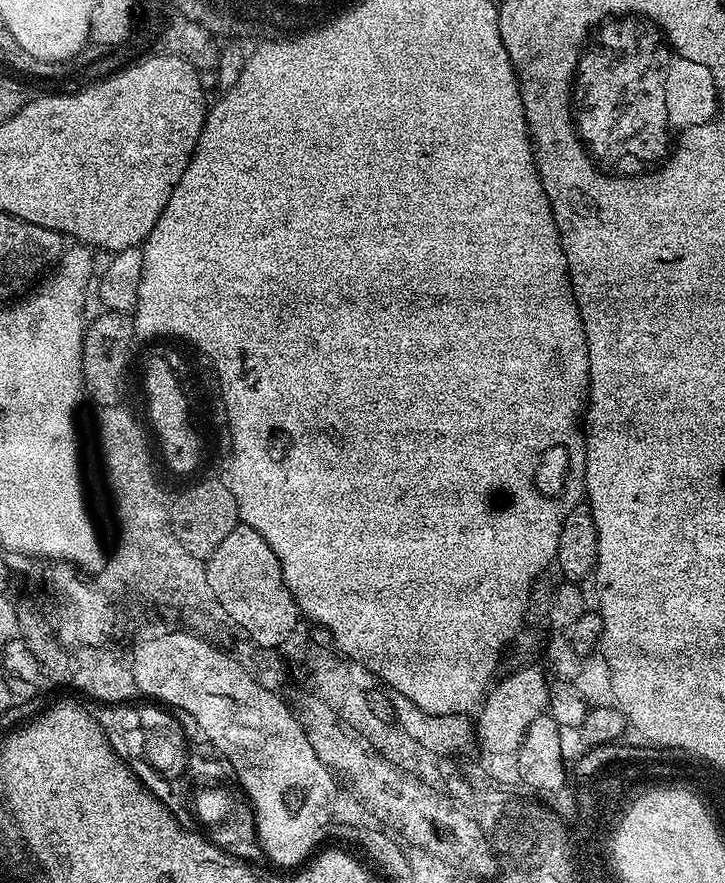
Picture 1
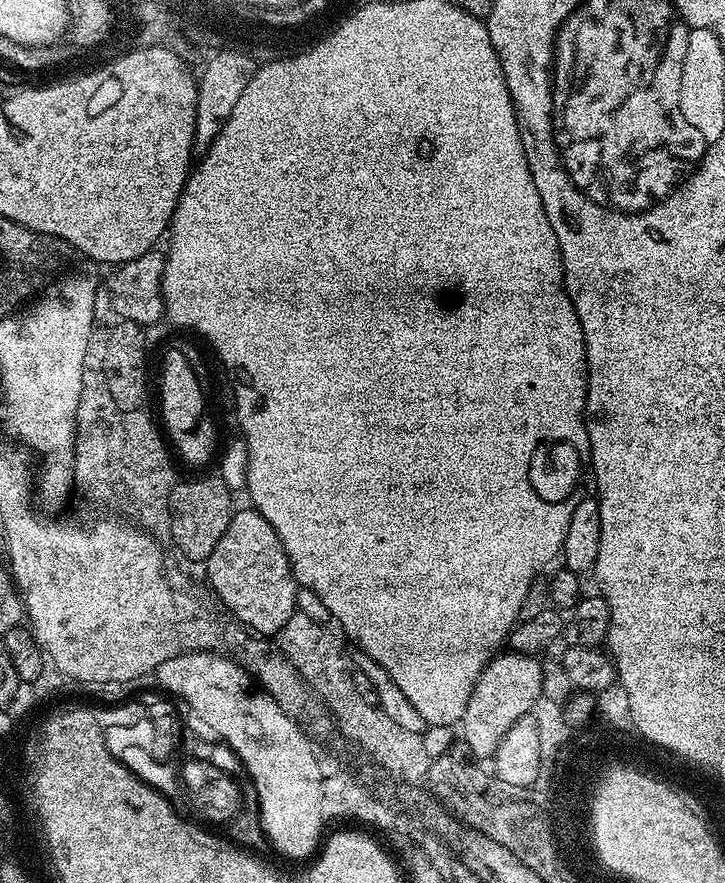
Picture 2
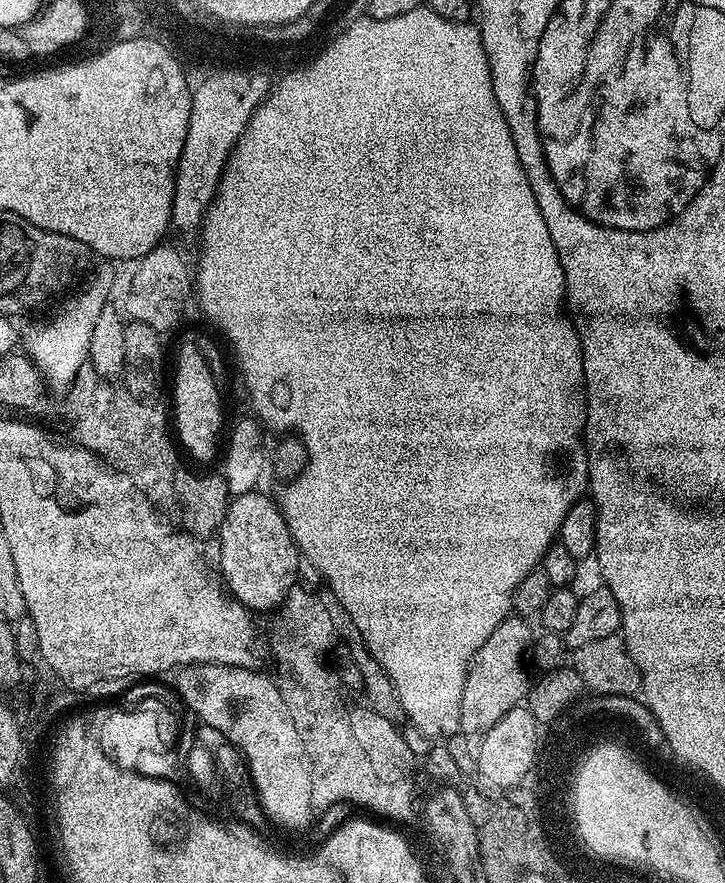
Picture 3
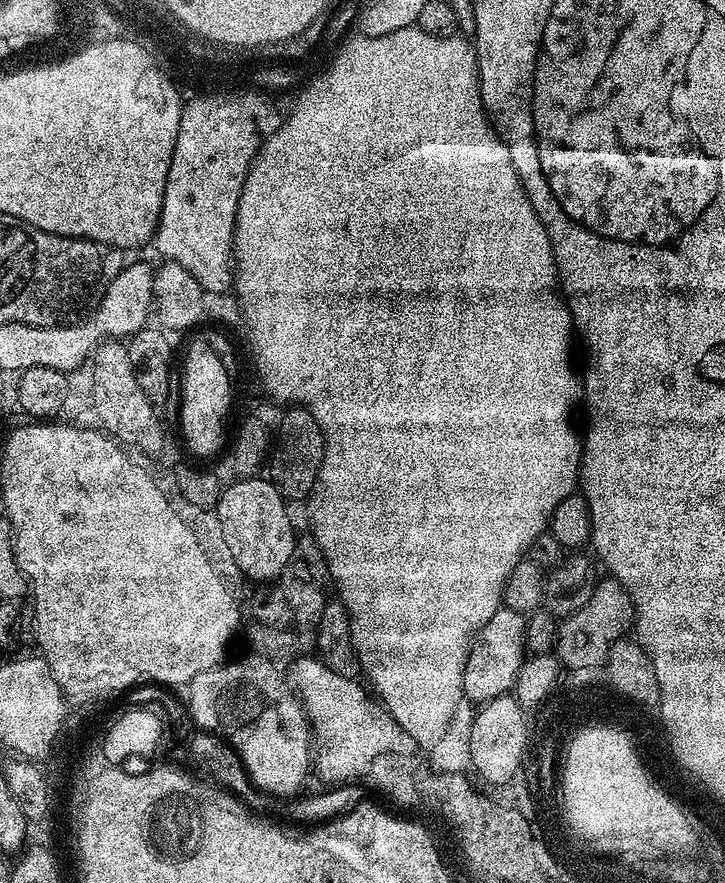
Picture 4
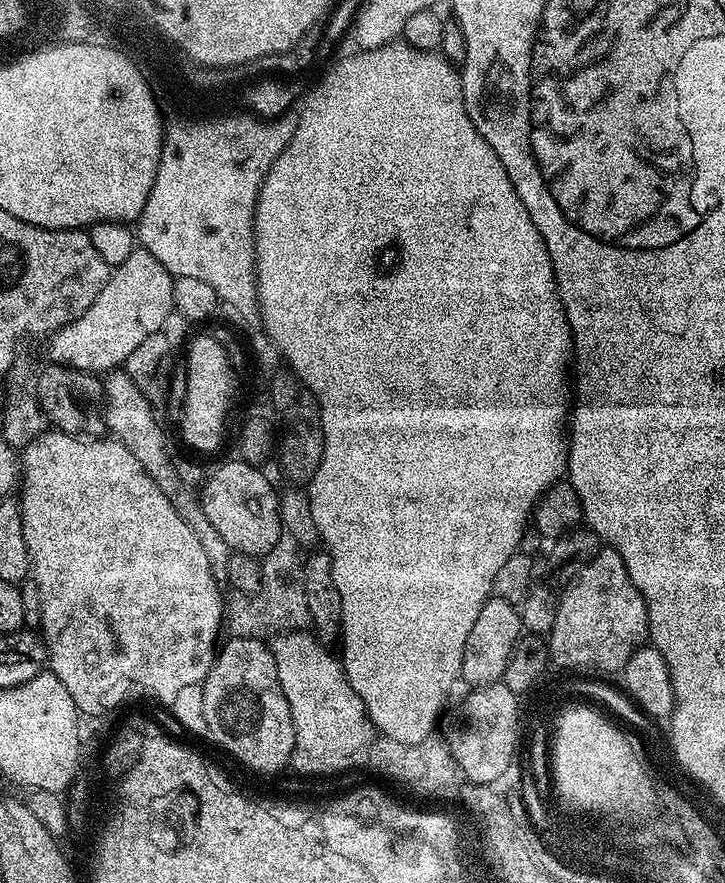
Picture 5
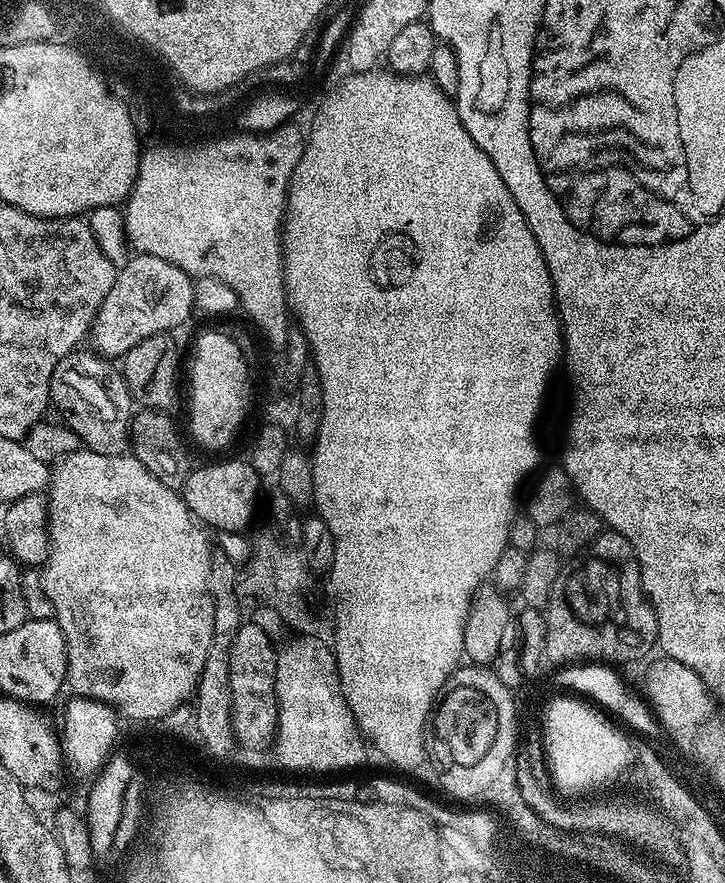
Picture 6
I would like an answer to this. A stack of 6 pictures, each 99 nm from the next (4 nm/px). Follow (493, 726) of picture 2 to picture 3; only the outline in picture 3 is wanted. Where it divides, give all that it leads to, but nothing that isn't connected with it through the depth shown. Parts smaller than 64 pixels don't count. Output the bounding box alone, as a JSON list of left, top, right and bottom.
[460,621,527,732]

